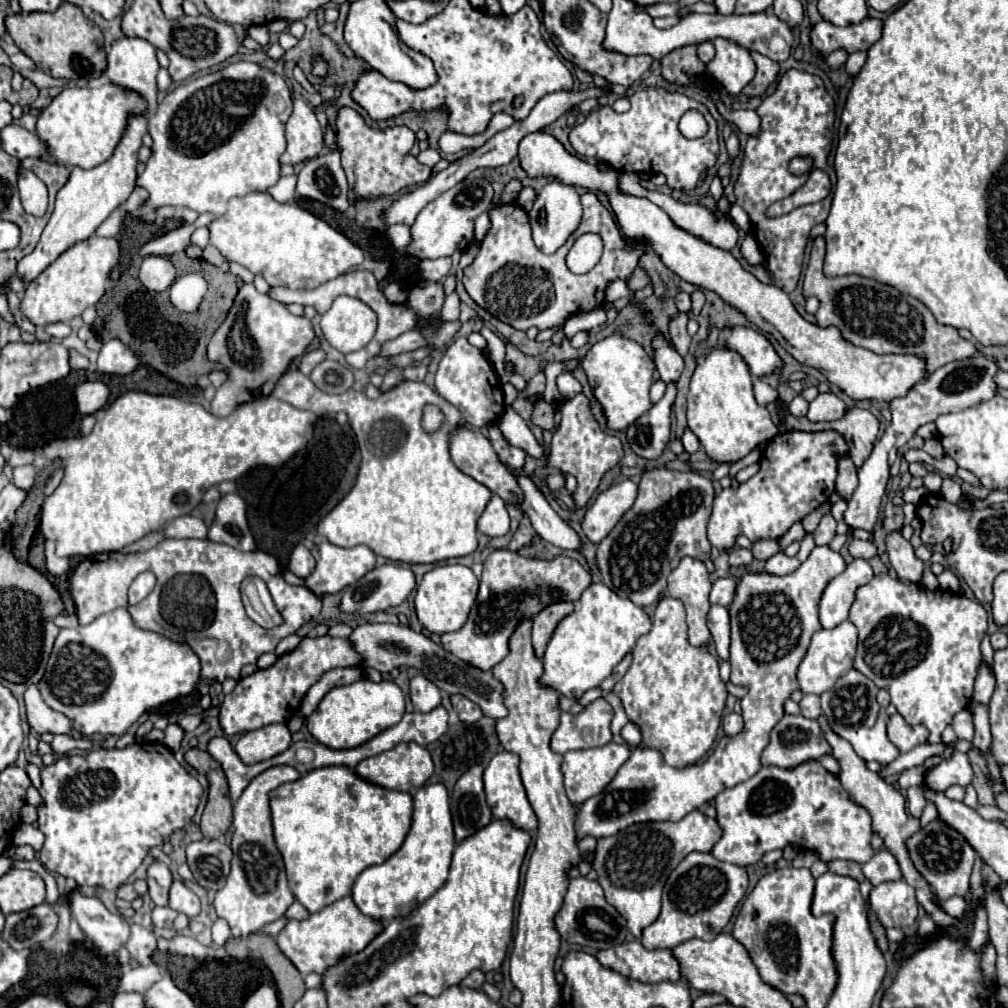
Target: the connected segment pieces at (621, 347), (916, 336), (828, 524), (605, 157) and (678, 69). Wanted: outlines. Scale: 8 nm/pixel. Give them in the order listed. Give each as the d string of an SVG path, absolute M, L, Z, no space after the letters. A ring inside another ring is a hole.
M621 332L595 342L583 358L583 370L593 386L597 400L603 404L611 430L627 430L643 412L651 408L649 388L653 384L655 362L635 340L625 338Z
M817 237L813 240L811 260L803 280L803 296L815 296L821 302L819 312L815 314L819 326L835 326L847 342L875 354L911 354L923 358L927 374L933 374L949 362L965 360L975 354L971 342L963 340L953 326L941 326L929 308L913 296L901 294L871 278L827 278L823 273L825 254L825 239Z
M827 514L827 518L823 518L817 526L817 530L813 532L813 538L815 538L815 544L817 546L823 546L823 544L829 544L833 538L835 538L835 518L831 514Z
M661 86L639 90L629 96L631 108L617 114L611 106L601 106L593 110L581 124L569 132L569 142L575 152L583 158L595 158L617 172L653 172L667 178L673 190L699 188L707 176L707 170L717 162L719 142L717 142L717 122L709 114L707 106L681 94L669 92ZM697 108L709 122L709 132L699 140L687 140L681 136L677 124L681 112Z
M689 44L689 46L681 46L673 52L669 52L661 60L661 68L663 68L665 80L687 86L687 84L695 82L697 72L705 70L705 64L697 56L697 44Z

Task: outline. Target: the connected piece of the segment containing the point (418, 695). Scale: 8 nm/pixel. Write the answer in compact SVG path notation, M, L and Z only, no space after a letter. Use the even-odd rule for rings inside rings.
M417 674L411 678L411 700L415 712L431 712L441 704L441 690L423 674Z

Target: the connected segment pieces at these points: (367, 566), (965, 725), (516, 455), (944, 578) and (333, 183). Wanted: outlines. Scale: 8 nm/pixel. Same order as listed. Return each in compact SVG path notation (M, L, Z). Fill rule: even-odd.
M325 540L315 544L311 554L317 560L313 572L317 574L317 594L337 594L375 568L375 554L363 544L341 548Z
M961 710L955 718L953 718L953 724L955 728L955 734L959 740L973 740L973 734L975 734L975 726L973 726L973 716L969 710Z
M493 422L489 426L489 438L491 438L491 444L495 448L495 452L499 454L499 460L511 468L521 468L523 462L525 462L525 450L521 448L513 448L507 444L507 440L501 436L497 424Z
M943 570L939 576L937 576L939 584L943 590L949 590L949 592L959 592L959 580L957 576L951 572L951 570Z
M331 152L307 160L297 174L297 194L345 212L351 204L347 202L347 180L339 154Z

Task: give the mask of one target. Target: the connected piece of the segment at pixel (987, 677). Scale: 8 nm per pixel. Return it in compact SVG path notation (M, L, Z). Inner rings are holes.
M983 662L981 668L979 668L979 674L977 674L977 680L975 680L975 690L973 690L973 702L979 702L979 704L989 704L991 696L993 696L993 690L995 690L995 678L989 674L989 668L987 664Z

